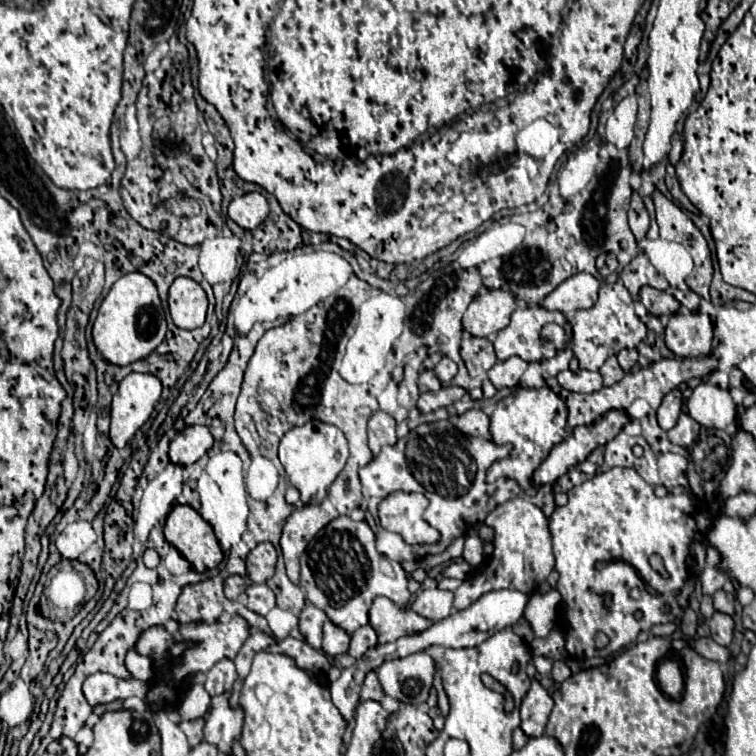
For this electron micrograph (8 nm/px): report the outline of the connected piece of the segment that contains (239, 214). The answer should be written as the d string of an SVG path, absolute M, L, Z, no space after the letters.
M248 192L240 198L234 198L228 206L228 216L242 228L252 230L262 224L268 216L268 202L260 192Z

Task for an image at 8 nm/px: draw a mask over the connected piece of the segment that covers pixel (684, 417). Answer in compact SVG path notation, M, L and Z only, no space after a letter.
M680 414L678 424L672 430L668 430L668 436L670 436L672 444L690 448L694 444L694 440L698 438L698 432L700 432L700 424L696 420L692 420L688 414Z

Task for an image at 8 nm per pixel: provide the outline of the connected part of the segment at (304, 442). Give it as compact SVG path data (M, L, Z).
M310 420L304 426L290 428L282 436L278 454L292 486L296 486L302 494L302 502L320 504L326 498L330 484L336 480L338 472L344 468L348 460L348 442L340 428L320 420Z

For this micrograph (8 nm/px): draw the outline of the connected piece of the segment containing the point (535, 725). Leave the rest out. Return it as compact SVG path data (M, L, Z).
M532 680L532 688L524 696L520 704L520 728L522 732L532 738L532 736L542 736L548 716L552 712L552 698L550 694L538 684L538 680Z

